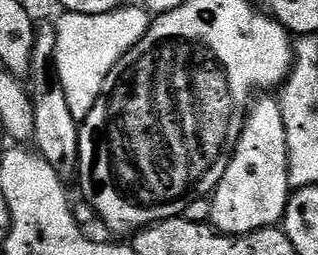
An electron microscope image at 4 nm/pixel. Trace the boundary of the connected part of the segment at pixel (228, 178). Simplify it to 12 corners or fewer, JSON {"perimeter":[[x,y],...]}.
{"perimeter":[[273,96],[246,126],[209,198],[233,238],[277,226],[291,192]]}

